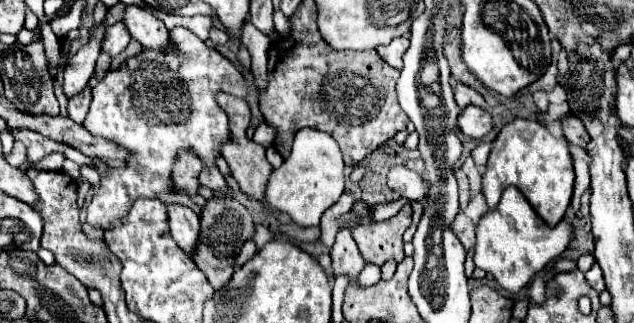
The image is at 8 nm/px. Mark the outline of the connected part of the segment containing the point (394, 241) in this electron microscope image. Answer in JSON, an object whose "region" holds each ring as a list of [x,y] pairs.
{"region":[[[402,207],[388,221],[352,229],[352,237],[358,243],[362,257],[374,265],[382,265],[390,259],[400,263],[404,259],[402,235],[410,227],[410,219],[412,219],[412,207]]]}

